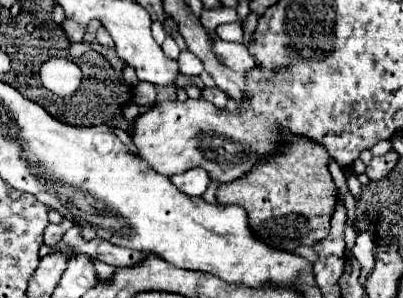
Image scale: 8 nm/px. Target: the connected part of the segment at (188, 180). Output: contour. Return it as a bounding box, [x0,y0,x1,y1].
[171,168,209,196]

